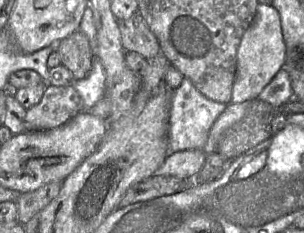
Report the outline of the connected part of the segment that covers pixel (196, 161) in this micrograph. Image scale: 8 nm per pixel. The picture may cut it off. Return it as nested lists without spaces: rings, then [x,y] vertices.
[[[200,149],[178,151],[169,154],[154,175],[167,175],[185,180],[199,172],[205,158],[205,152]]]

